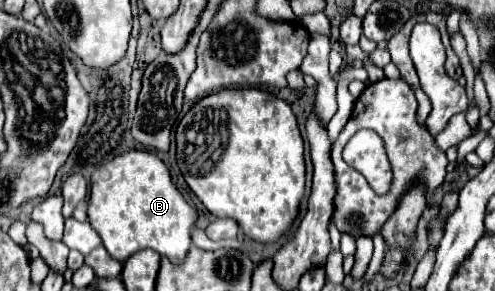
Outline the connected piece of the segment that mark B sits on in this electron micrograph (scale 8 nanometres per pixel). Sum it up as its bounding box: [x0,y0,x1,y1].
[87,150,199,264]

